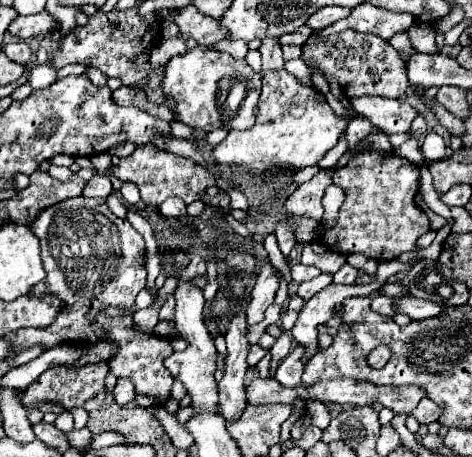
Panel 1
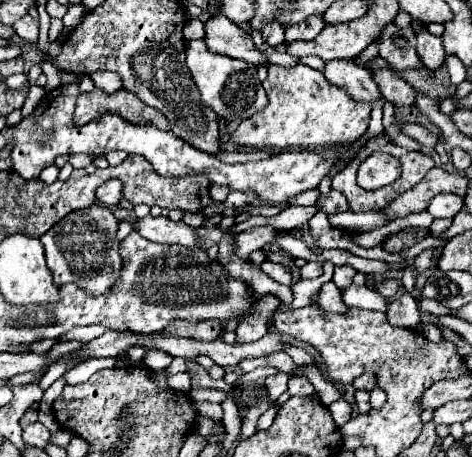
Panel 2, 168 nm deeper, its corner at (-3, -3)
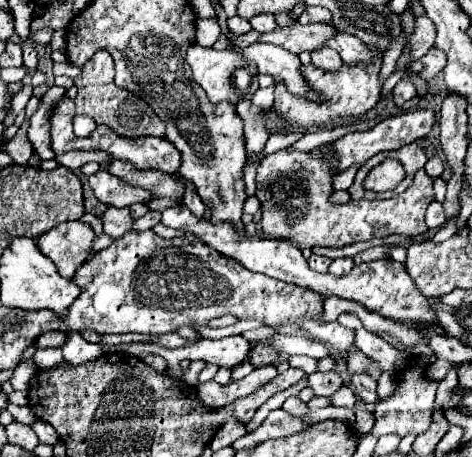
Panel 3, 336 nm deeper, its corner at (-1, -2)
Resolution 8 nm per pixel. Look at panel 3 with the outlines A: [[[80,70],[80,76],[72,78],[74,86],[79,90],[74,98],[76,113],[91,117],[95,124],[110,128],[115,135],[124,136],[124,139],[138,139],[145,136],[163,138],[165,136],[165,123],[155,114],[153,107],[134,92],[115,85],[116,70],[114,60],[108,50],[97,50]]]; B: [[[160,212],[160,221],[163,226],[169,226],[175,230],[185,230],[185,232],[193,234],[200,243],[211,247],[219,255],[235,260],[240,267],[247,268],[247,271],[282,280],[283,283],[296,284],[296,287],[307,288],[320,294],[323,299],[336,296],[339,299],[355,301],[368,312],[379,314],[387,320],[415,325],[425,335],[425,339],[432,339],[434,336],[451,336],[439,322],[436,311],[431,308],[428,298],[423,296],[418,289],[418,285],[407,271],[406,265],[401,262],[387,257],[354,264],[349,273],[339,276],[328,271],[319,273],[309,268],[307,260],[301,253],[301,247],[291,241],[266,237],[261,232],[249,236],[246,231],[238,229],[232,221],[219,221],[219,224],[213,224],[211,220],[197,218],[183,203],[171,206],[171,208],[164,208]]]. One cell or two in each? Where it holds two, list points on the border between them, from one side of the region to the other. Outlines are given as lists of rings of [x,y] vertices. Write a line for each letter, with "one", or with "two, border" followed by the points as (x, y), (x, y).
A: one
B: one

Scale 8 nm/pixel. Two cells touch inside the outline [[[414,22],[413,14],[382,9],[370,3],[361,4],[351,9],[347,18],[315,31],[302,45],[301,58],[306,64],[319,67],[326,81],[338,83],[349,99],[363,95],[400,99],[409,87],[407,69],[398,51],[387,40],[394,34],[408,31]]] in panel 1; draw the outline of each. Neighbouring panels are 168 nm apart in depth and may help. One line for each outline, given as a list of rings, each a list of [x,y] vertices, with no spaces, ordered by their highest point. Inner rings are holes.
[[[365,3],[351,9],[347,18],[334,22],[320,31],[315,31],[314,35],[318,39],[326,39],[331,34],[339,34],[343,30],[352,29],[358,33],[372,34],[383,40],[390,40],[394,34],[408,31],[414,22],[413,14],[394,12]]]
[[[352,29],[331,34],[326,39],[318,39],[313,34],[301,48],[301,58],[305,63],[319,67],[326,81],[338,83],[349,99],[363,95],[400,99],[409,87],[406,65],[402,63],[398,51],[387,40],[376,35],[362,34]]]

